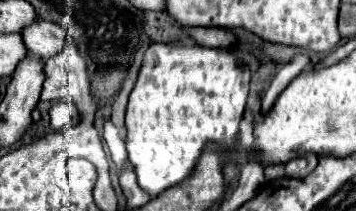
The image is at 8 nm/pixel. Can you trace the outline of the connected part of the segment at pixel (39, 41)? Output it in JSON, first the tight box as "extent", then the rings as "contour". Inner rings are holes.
{"extent":[20,17,66,61],"contour":[[[40,17],[36,19],[36,23],[32,23],[32,27],[26,27],[20,35],[24,39],[26,49],[44,61],[60,53],[66,45],[64,29],[58,23],[52,23]]]}

